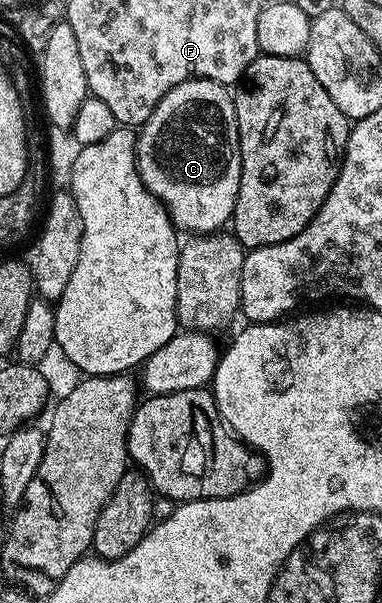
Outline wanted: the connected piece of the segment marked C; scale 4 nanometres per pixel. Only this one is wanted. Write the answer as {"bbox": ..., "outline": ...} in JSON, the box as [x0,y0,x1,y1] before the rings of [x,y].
{"bbox":[137,79,241,235],"outline":[[[194,79],[167,91],[137,133],[137,170],[178,230],[186,229],[189,235],[224,230],[233,216],[241,182],[239,127],[226,86]]]}

